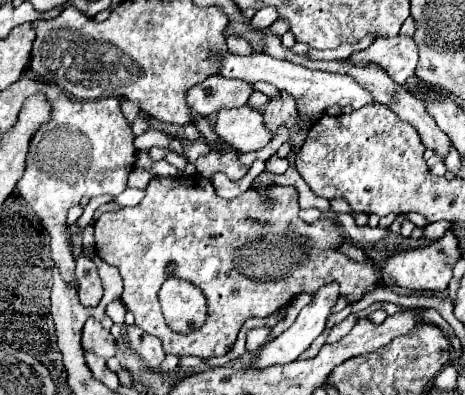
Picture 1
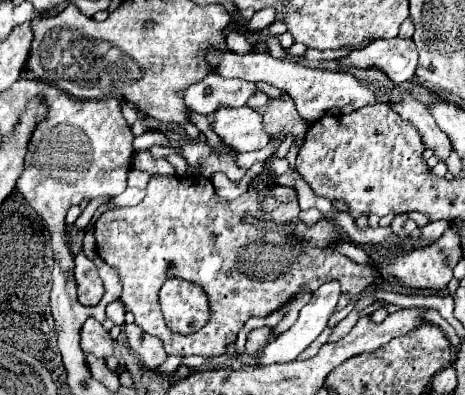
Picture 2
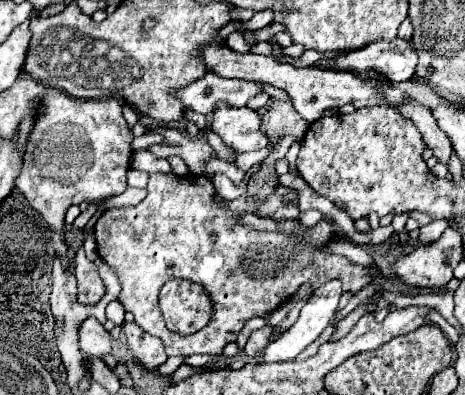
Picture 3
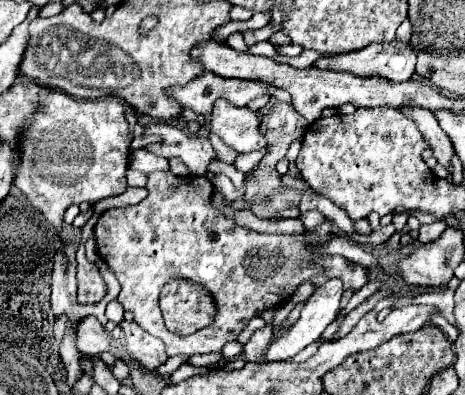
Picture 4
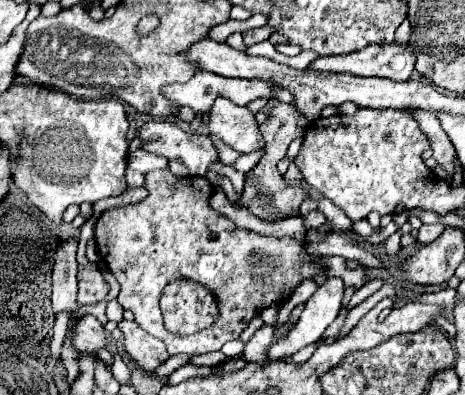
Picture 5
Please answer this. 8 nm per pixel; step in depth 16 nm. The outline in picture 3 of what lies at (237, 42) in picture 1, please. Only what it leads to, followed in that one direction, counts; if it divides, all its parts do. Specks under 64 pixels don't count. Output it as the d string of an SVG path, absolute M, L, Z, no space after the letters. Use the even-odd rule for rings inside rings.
M233 32L226 39L226 45L237 52L248 53L250 50L250 45L248 45L244 39L241 32Z

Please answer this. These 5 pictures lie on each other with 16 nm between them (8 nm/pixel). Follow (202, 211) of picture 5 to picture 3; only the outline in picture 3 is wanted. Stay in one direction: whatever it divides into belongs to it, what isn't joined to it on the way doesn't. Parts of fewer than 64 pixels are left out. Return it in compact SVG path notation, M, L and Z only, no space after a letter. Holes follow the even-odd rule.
M154 172L148 178L146 190L148 190L148 196L140 204L128 206L128 208L106 210L94 226L94 238L96 238L96 246L98 246L96 250L98 250L100 258L116 272L116 276L122 284L122 292L118 296L118 302L134 314L134 322L142 330L146 330L148 334L152 334L164 342L168 356L222 354L222 348L228 342L234 342L238 338L238 332L244 328L244 324L250 318L264 316L266 312L276 310L286 300L290 300L296 294L296 290L306 282L312 288L320 288L326 280L338 278L338 280L342 280L342 290L344 292L350 290L352 294L360 292L370 282L370 268L358 266L344 256L336 256L336 254L328 254L328 252L322 254L320 246L324 246L332 236L336 236L334 224L330 220L322 220L318 226L314 226L310 230L302 226L302 230L294 236L256 232L256 230L252 230L248 226L240 226L236 222L236 214L240 214L244 210L254 212L254 200L240 196L224 206L218 206L214 202L214 196L216 196L214 186L206 176L192 176L190 174L184 178L178 178L174 174ZM286 268L288 268L288 280L276 280L278 270L286 270ZM172 278L184 278L184 280L192 280L196 284L202 284L214 304L212 322L206 328L202 328L200 332L194 332L194 336L174 334L164 324L164 318L162 318L162 312L158 306L158 294L160 294L160 288Z

